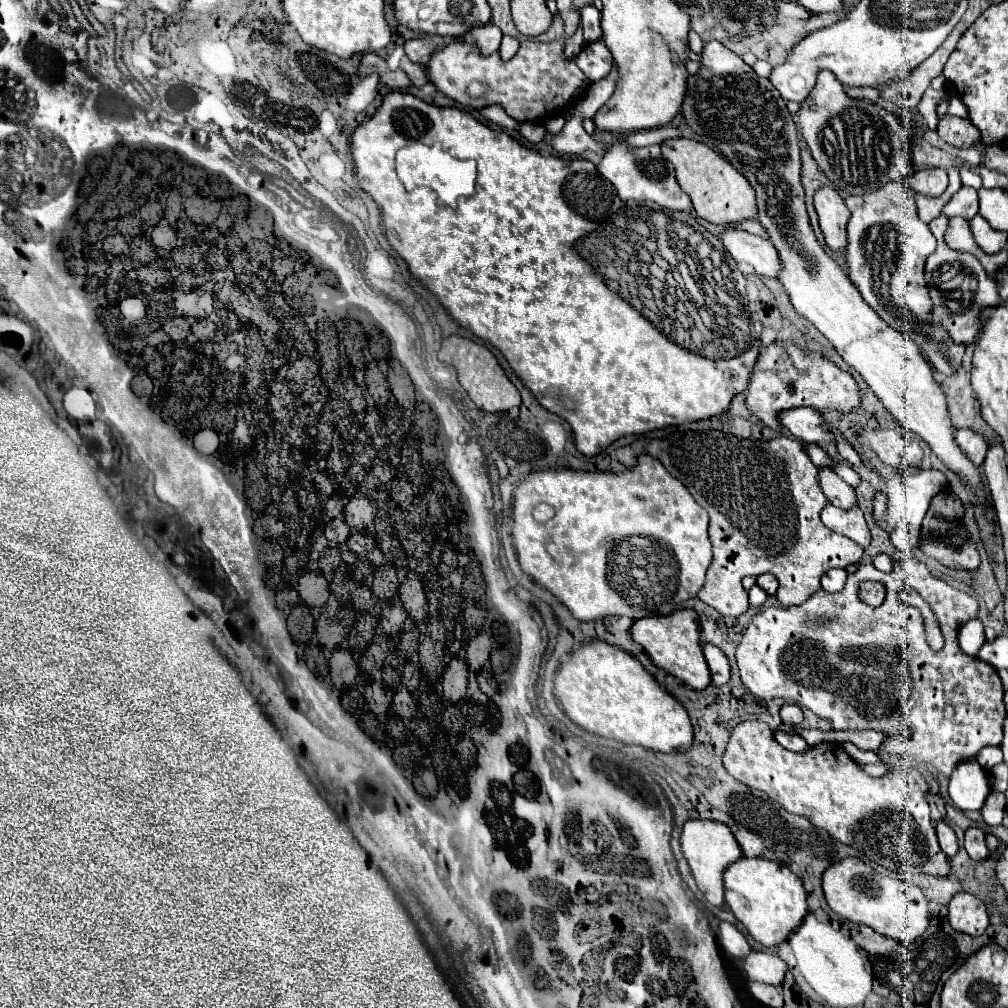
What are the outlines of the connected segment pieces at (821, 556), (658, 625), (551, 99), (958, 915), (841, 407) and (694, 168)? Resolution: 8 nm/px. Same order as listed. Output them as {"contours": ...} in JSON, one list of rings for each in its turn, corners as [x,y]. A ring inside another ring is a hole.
{"contours":[[[[709,430],[709,432],[673,432],[673,434],[669,434],[669,436],[663,438],[663,440],[643,440],[643,438],[639,438],[639,440],[635,440],[633,444],[623,446],[623,448],[617,450],[619,462],[625,464],[627,468],[633,468],[633,466],[637,464],[639,454],[649,454],[649,456],[657,458],[657,460],[665,466],[665,470],[667,470],[671,476],[675,476],[675,478],[691,492],[691,496],[695,498],[695,502],[707,510],[707,514],[709,514],[709,538],[711,538],[711,546],[713,546],[713,562],[711,562],[711,566],[709,566],[709,570],[707,570],[707,582],[705,582],[705,586],[701,588],[701,592],[699,592],[697,596],[699,596],[705,604],[709,604],[709,606],[713,606],[715,610],[719,610],[723,616],[737,616],[739,590],[741,590],[741,576],[759,576],[759,574],[771,572],[771,574],[777,576],[777,580],[779,580],[779,600],[781,600],[781,604],[793,606],[793,604],[805,602],[811,594],[817,592],[817,588],[821,586],[821,584],[819,584],[819,582],[821,582],[821,576],[823,576],[827,570],[831,570],[831,568],[845,568],[847,564],[859,562],[861,556],[863,556],[863,548],[861,548],[861,546],[857,546],[853,540],[849,540],[849,538],[845,538],[845,536],[841,536],[841,534],[829,530],[829,528],[821,522],[821,518],[819,518],[819,516],[821,516],[821,510],[829,504],[829,500],[825,498],[825,494],[821,492],[821,486],[817,484],[817,466],[811,462],[811,458],[809,458],[807,452],[805,452],[803,442],[799,442],[799,440],[791,440],[791,438],[787,438],[787,436],[781,436],[781,438],[775,438],[775,440],[769,440],[769,442],[753,442],[753,440],[735,438],[735,436],[725,434],[725,432],[721,432],[721,430]]],[[[681,608],[675,610],[667,616],[649,616],[649,618],[641,618],[633,624],[631,628],[633,640],[639,642],[645,652],[653,658],[653,662],[667,670],[669,674],[677,676],[679,680],[683,680],[685,684],[689,684],[695,690],[703,690],[711,684],[711,676],[709,676],[709,666],[705,664],[705,656],[703,656],[703,648],[701,648],[701,626],[699,626],[699,616],[695,610],[691,608]]],[[[527,38],[521,42],[517,54],[511,60],[501,60],[499,52],[483,56],[475,44],[451,42],[431,54],[427,72],[431,82],[445,96],[457,100],[463,106],[485,108],[499,104],[517,122],[543,122],[545,118],[561,116],[565,110],[569,110],[577,102],[577,96],[581,96],[593,84],[577,68],[575,60],[563,56],[563,44],[563,38],[553,42],[533,42]],[[475,80],[487,84],[487,94],[483,98],[471,98],[467,94],[467,86]]],[[[959,892],[949,902],[949,922],[955,930],[963,934],[981,936],[989,926],[987,906],[975,894]]],[[[775,340],[761,348],[757,364],[751,372],[749,384],[745,388],[745,406],[751,414],[755,414],[765,426],[773,430],[781,430],[779,414],[789,408],[809,406],[815,410],[837,410],[837,412],[855,412],[861,408],[861,394],[855,378],[841,370],[831,360],[823,358],[819,352],[805,350],[805,370],[797,368],[791,350],[795,346],[785,340]]],[[[673,138],[673,140],[665,140],[661,144],[661,150],[663,150],[663,156],[675,166],[679,186],[685,190],[685,194],[689,194],[699,218],[727,228],[735,222],[753,220],[757,216],[755,190],[745,180],[745,176],[737,172],[713,148],[689,138]]]]}

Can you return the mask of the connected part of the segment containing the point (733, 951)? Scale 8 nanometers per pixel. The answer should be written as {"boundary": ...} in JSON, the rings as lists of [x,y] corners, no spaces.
{"boundary":[[[721,922],[719,924],[717,940],[719,940],[723,952],[727,952],[729,956],[745,958],[751,952],[751,946],[749,946],[747,938],[733,924],[729,924],[729,922]]]}

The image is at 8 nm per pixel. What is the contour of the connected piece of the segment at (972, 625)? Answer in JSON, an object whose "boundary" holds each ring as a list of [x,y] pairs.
{"boundary":[[[971,620],[963,624],[959,630],[961,650],[969,656],[977,656],[977,652],[981,650],[981,644],[985,644],[985,630],[983,630],[981,620]]]}

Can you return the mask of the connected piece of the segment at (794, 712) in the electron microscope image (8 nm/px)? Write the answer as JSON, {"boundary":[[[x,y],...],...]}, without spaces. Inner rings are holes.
{"boundary":[[[785,704],[781,708],[781,720],[789,726],[795,726],[795,724],[801,724],[803,722],[803,712],[797,704]]]}

